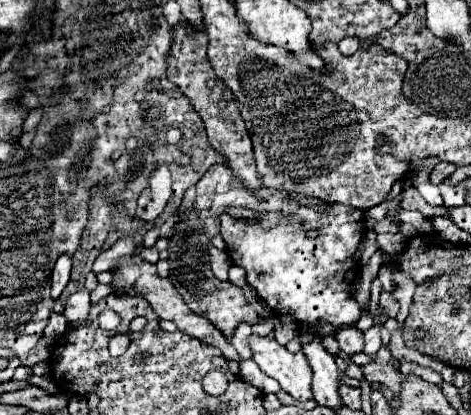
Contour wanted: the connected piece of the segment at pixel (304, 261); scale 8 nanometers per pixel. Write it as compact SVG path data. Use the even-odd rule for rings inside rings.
M289 195L289 199L283 201L281 209L281 221L279 225L265 229L259 219L253 223L233 219L231 215L223 213L221 219L221 235L227 245L227 253L231 261L245 269L247 283L255 287L257 295L273 309L273 311L291 311L299 323L315 325L317 321L327 321L331 325L345 325L345 323L357 323L361 309L357 301L351 297L351 283L355 281L355 275L359 267L355 263L347 263L351 255L357 251L361 237L363 237L363 211L355 207L345 207L341 203L325 203L325 209L321 209L321 199L309 199L303 195ZM311 231L317 231L317 237L309 237ZM265 273L269 275L269 283L259 283L257 275Z

